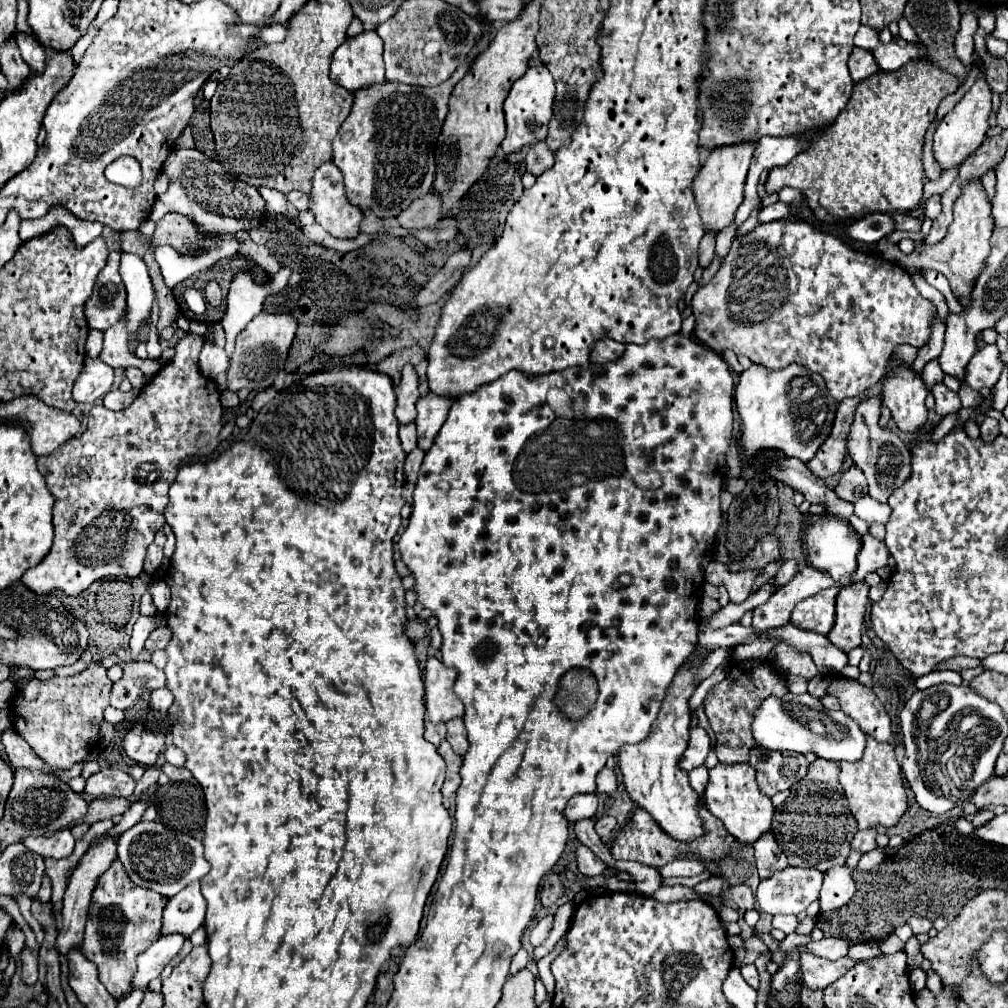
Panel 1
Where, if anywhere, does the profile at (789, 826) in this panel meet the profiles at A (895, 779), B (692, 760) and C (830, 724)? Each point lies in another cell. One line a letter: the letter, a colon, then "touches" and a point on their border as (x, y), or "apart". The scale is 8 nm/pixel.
A: touches (846, 798)
B: apart
C: touches (828, 759)

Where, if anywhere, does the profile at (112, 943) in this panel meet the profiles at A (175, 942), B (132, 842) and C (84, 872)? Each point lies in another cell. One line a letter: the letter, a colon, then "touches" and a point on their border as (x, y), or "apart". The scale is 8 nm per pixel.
A: touches (136, 962)
B: touches (138, 885)
C: touches (90, 900)

